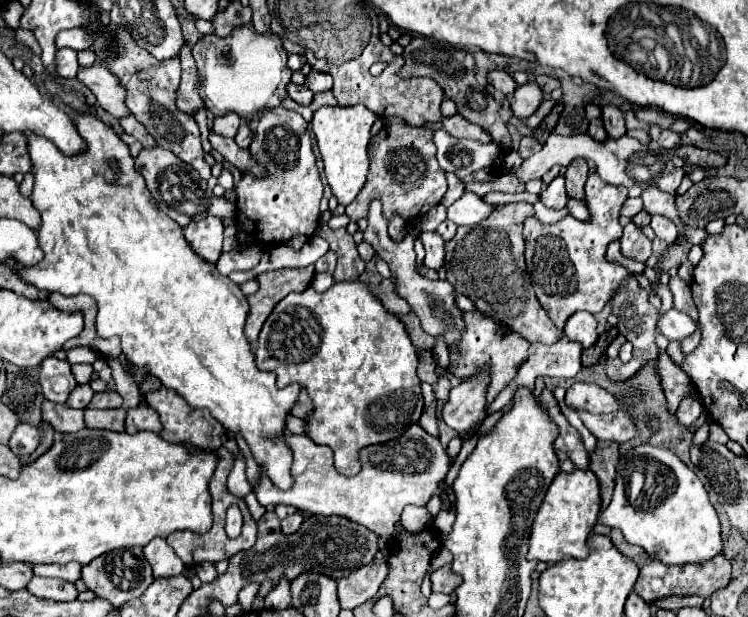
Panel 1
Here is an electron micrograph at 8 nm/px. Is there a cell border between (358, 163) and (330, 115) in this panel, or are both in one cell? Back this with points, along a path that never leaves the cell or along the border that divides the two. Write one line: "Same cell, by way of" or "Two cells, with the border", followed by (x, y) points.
Same cell, by way of (343, 138)

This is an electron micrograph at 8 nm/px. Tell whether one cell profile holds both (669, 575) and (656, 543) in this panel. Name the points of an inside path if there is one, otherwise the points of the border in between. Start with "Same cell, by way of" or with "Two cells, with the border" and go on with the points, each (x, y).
Two cells, with the border (612, 529), (620, 530), (629, 544), (640, 546), (651, 558), (659, 560), (663, 564), (705, 565), (708, 561), (713, 560), (715, 556), (722, 555)

